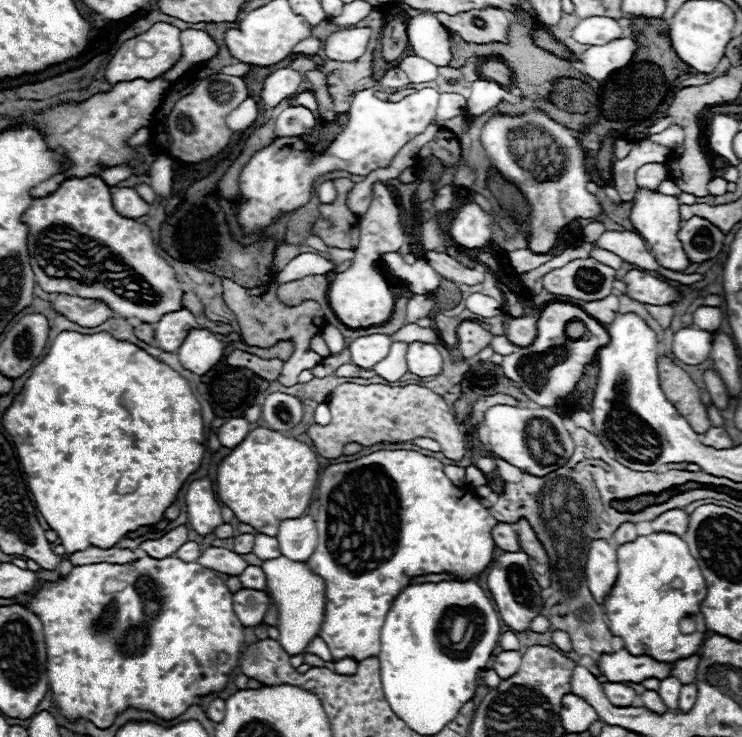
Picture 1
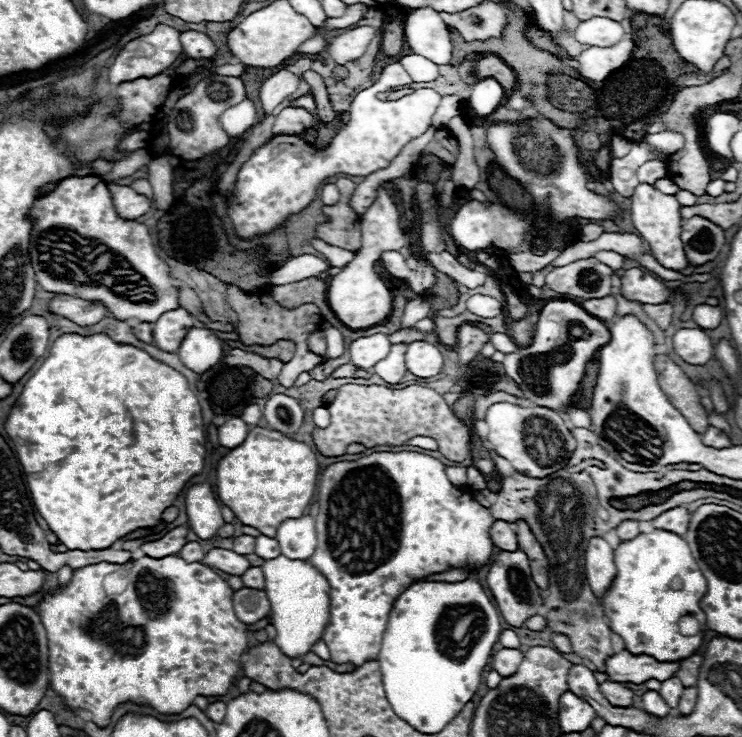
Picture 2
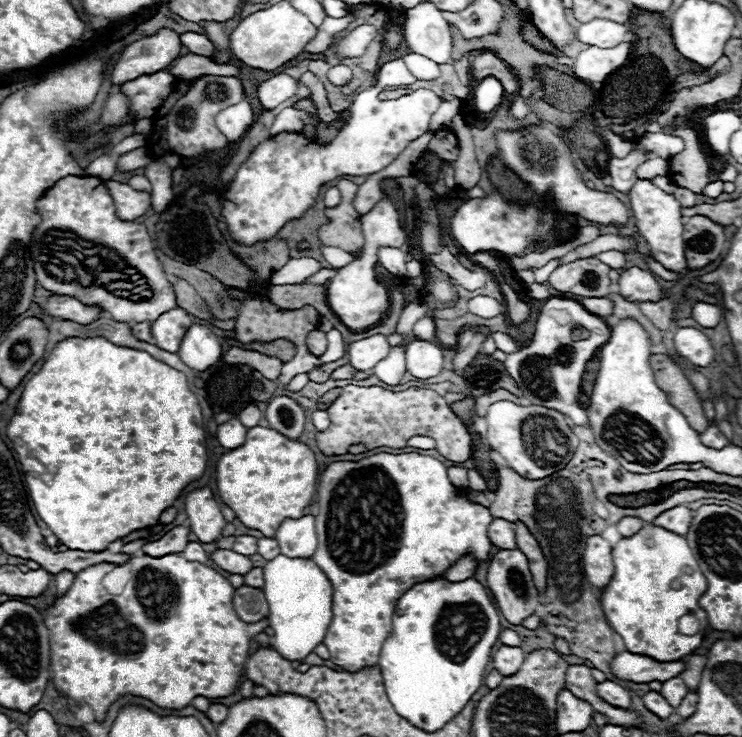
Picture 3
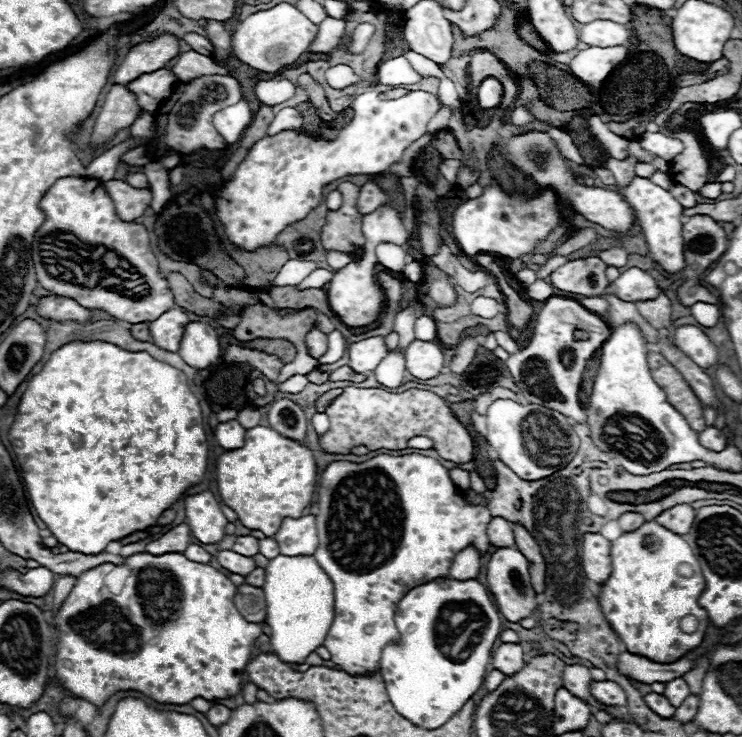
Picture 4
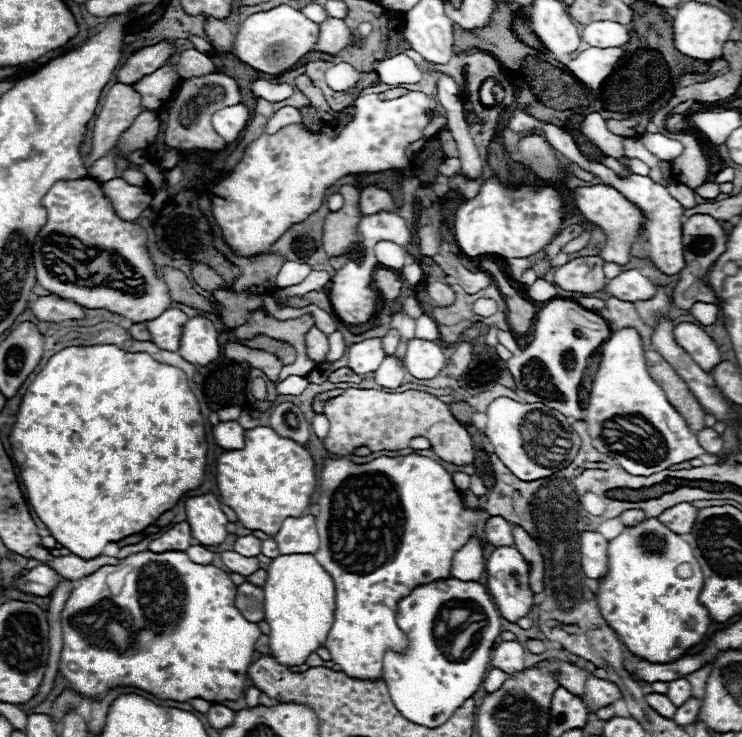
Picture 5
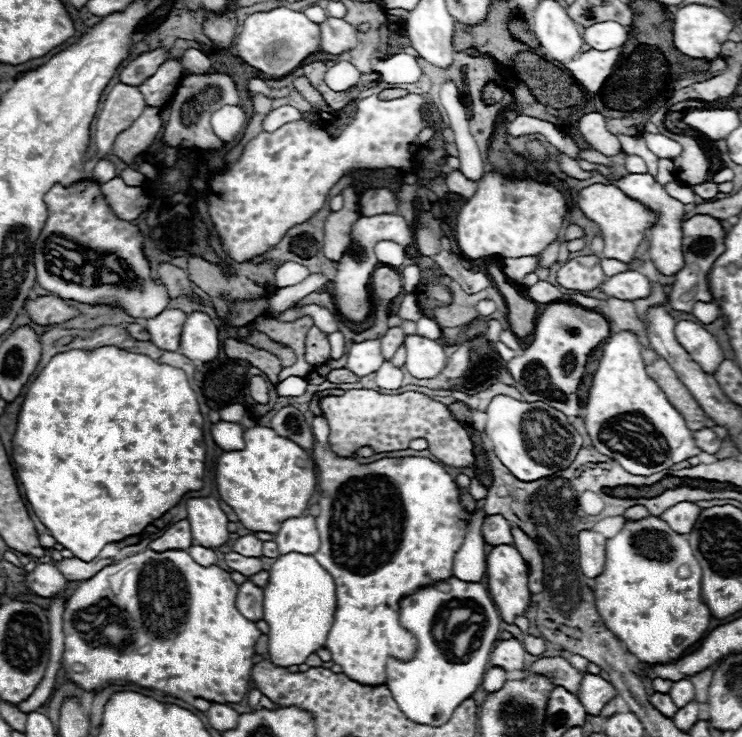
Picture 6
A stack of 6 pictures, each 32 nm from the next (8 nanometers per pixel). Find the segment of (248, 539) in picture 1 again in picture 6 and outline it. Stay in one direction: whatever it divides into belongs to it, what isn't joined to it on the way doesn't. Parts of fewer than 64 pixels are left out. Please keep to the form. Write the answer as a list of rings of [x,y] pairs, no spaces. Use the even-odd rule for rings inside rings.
[[[248,534],[248,536],[242,536],[234,542],[234,550],[238,554],[252,554],[254,558],[262,556],[262,540],[258,540],[256,536]]]

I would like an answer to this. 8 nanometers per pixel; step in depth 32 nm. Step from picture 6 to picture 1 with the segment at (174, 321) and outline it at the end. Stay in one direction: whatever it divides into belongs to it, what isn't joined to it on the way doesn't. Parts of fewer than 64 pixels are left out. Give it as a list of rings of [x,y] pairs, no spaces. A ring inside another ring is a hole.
[[[182,308],[178,312],[166,314],[154,328],[158,348],[166,352],[176,352],[192,328],[198,328],[198,322],[190,310]]]

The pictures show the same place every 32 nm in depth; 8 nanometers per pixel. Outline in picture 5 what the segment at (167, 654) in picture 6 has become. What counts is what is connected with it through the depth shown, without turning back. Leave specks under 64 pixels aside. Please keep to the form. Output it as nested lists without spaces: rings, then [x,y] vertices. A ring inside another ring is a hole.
[[[138,552],[134,556],[128,556],[122,560],[120,566],[102,566],[96,572],[84,576],[78,580],[76,588],[72,590],[72,594],[68,596],[64,608],[62,608],[62,652],[60,652],[60,662],[58,662],[58,672],[62,674],[62,678],[68,682],[68,686],[72,690],[76,690],[78,694],[90,696],[92,700],[102,698],[108,690],[114,688],[126,688],[126,686],[134,686],[140,688],[156,698],[164,698],[164,700],[176,700],[176,702],[186,702],[190,698],[204,698],[208,702],[222,702],[222,700],[238,700],[248,684],[248,666],[252,664],[252,654],[254,654],[254,644],[258,640],[258,636],[262,634],[258,624],[248,622],[238,608],[234,606],[234,596],[236,596],[238,586],[230,580],[230,576],[222,570],[218,570],[216,566],[202,566],[192,562],[184,552],[164,552],[164,554],[152,554],[152,552]],[[122,566],[130,566],[130,574],[124,578],[124,586],[122,592],[118,596],[114,596],[106,584],[106,576]]]

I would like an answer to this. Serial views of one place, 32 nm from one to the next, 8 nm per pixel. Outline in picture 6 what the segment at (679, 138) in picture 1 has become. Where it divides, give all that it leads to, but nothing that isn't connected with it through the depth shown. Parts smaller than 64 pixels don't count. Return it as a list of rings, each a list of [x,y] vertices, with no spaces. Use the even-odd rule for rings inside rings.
[[[642,134],[646,140],[646,146],[658,156],[658,158],[672,158],[672,156],[680,156],[682,146],[676,140],[670,140],[662,134]],[[660,160],[660,164],[658,164],[658,178],[656,178],[656,182],[660,182],[662,186],[666,186],[668,182],[672,182],[676,176],[672,174],[672,170],[674,170],[674,164],[672,164],[672,160]]]

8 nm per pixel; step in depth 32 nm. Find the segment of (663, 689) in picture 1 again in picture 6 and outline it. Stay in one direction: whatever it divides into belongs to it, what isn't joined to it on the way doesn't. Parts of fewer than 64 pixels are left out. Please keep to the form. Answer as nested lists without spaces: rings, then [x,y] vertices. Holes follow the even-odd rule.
[[[678,680],[672,684],[668,696],[672,698],[672,702],[680,708],[680,706],[686,706],[692,698],[694,698],[694,686],[690,684],[690,680]]]

